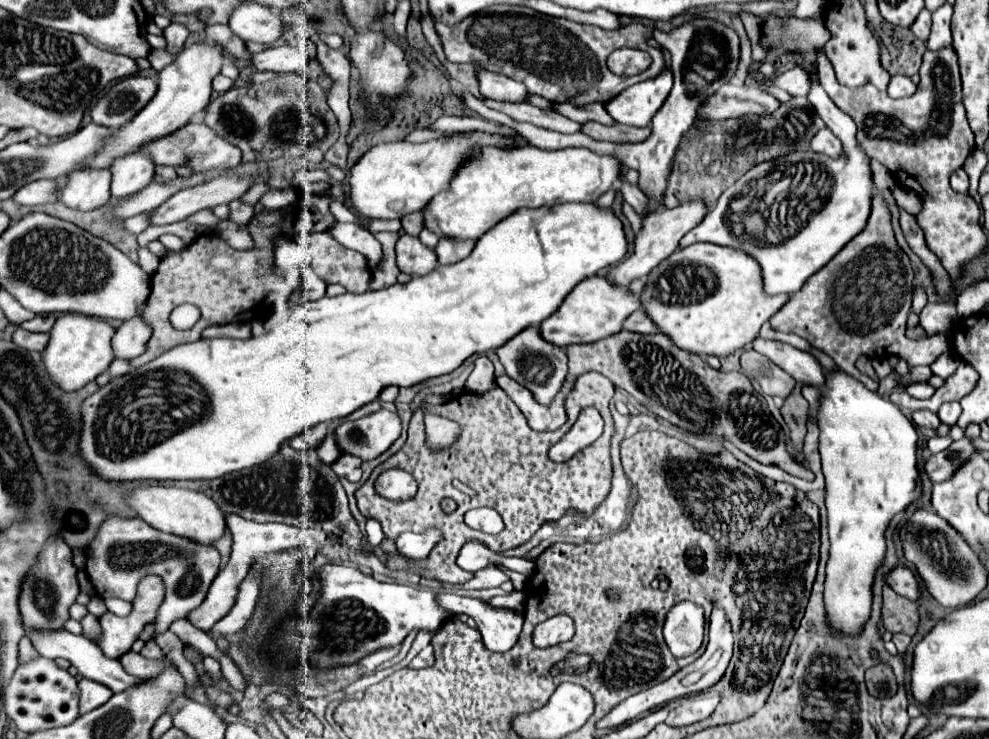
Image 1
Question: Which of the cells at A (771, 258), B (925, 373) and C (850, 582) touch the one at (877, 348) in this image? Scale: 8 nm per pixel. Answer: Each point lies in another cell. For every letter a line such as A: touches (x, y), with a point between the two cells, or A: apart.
A: touches (835, 253)
B: touches (919, 365)
C: touches (858, 380)

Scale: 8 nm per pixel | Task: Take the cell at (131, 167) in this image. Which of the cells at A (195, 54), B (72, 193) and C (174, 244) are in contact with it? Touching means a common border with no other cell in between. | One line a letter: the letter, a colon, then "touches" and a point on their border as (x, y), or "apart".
A: touches (124, 155)
B: touches (110, 182)
C: apart

